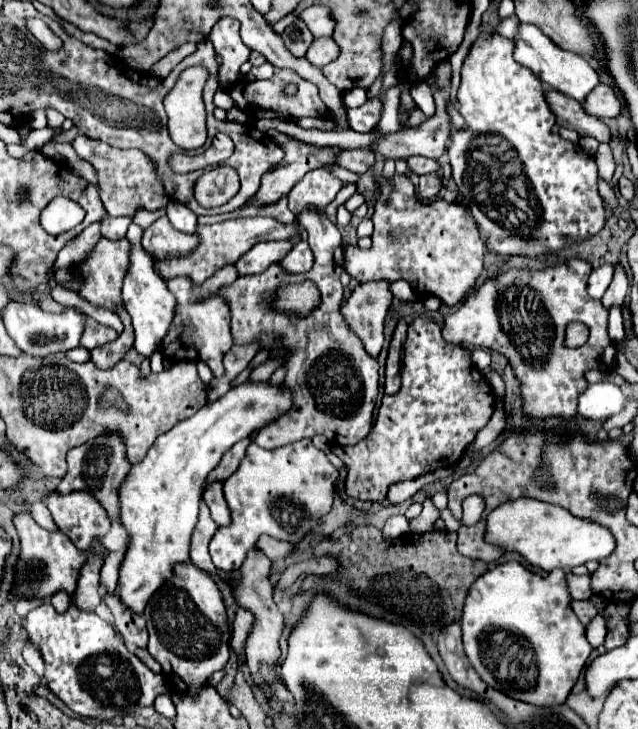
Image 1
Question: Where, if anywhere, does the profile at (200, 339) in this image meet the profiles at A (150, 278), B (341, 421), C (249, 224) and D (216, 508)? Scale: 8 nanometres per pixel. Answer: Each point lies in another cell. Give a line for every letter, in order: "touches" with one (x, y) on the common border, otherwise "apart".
A: touches (174, 312)
B: touches (228, 307)
C: touches (204, 280)
D: apart

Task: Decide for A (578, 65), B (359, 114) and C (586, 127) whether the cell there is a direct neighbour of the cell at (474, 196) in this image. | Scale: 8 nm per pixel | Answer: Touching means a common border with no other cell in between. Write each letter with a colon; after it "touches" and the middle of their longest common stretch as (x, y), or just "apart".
A: touches (526, 67)
B: apart
C: touches (549, 105)

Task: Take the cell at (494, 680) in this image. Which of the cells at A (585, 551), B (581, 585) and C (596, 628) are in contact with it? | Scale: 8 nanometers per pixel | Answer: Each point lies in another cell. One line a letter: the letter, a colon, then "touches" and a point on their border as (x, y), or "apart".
A: touches (558, 568)
B: touches (568, 587)
C: touches (587, 638)

